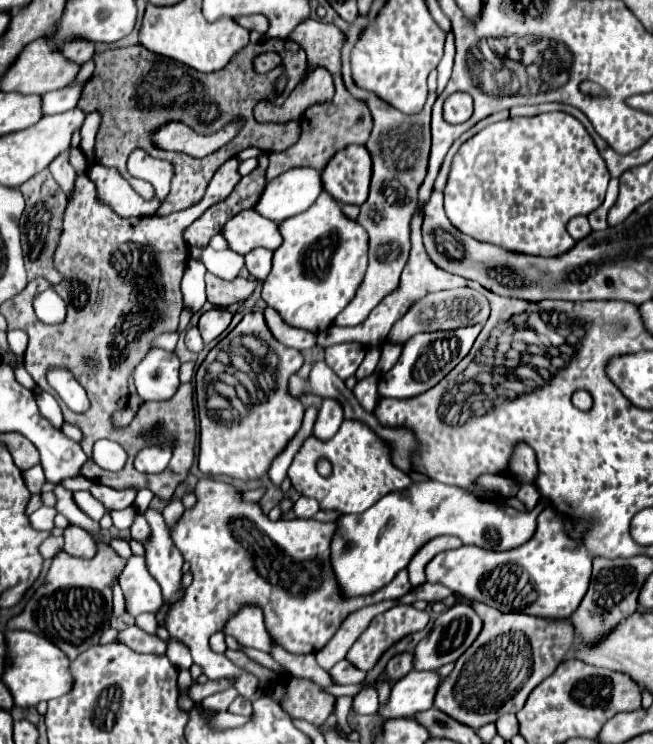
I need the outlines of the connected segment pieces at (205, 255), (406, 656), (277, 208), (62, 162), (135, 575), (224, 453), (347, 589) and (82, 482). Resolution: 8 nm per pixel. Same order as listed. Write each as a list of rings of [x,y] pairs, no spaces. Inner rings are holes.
[[[210,246],[188,248],[188,258],[200,260],[208,272],[216,274],[222,280],[234,280],[238,276],[240,268],[244,266],[244,256],[240,256],[232,250],[214,250]]]
[[[402,652],[402,654],[396,654],[390,658],[386,672],[388,672],[390,680],[398,680],[398,678],[406,676],[412,668],[414,668],[414,652]]]
[[[292,168],[270,180],[254,206],[260,216],[282,222],[308,210],[322,192],[320,172],[312,168]]]
[[[68,150],[64,152],[64,154],[60,154],[60,156],[56,156],[52,162],[50,162],[50,172],[52,172],[52,176],[56,178],[56,182],[62,186],[62,190],[66,192],[66,194],[70,194],[72,192],[72,186],[74,186],[74,168],[72,168],[72,164],[68,162]]]
[[[140,556],[128,558],[126,568],[120,576],[120,586],[126,596],[126,610],[134,618],[144,612],[158,614],[160,608],[164,606],[160,586],[156,586],[156,580],[148,574],[144,558]]]
[[[253,311],[246,314],[239,324],[214,347],[205,358],[204,362],[197,368],[195,378],[195,394],[198,405],[198,418],[200,418],[200,454],[198,454],[198,466],[206,476],[218,476],[228,474],[232,478],[240,480],[256,480],[262,478],[272,460],[286,448],[286,444],[294,438],[294,434],[302,426],[304,408],[302,402],[292,398],[288,394],[288,378],[298,372],[304,364],[304,356],[296,348],[288,348],[280,344],[276,338],[272,338],[270,330],[266,325],[262,311]],[[252,335],[258,340],[268,340],[268,346],[278,356],[278,370],[276,370],[276,388],[274,394],[268,394],[264,404],[252,406],[244,418],[238,422],[216,422],[216,418],[208,418],[209,410],[207,405],[207,392],[205,375],[211,363],[213,363],[222,350],[226,350],[229,344],[238,336]]]
[[[418,482],[406,490],[390,492],[380,498],[368,512],[348,514],[340,520],[338,530],[332,538],[332,568],[336,572],[340,590],[344,596],[366,596],[382,586],[386,586],[402,568],[408,566],[416,550],[438,536],[458,536],[464,544],[476,544],[486,550],[512,550],[528,542],[536,532],[536,516],[542,512],[544,505],[538,503],[530,512],[518,512],[512,506],[486,502],[474,498],[468,490],[446,486],[440,482]]]
[[[78,476],[75,478],[70,478],[69,480],[65,480],[65,482],[61,482],[59,484],[64,486],[66,489],[77,491],[89,490],[93,482],[87,478],[84,478],[83,476]]]

